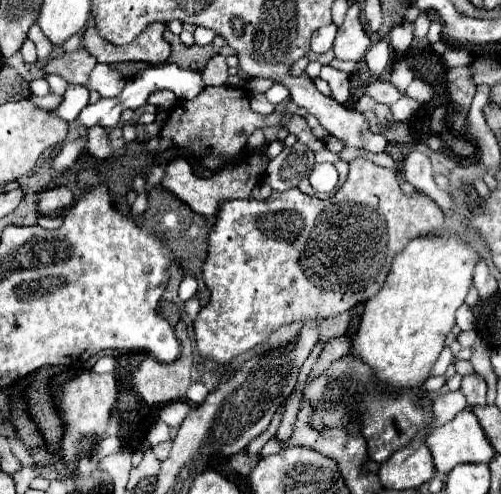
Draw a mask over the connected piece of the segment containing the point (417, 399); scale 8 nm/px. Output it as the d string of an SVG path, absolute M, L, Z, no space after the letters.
M344 355L306 387L304 399L310 401L314 407L314 419L310 421L310 425L316 429L320 429L322 425L332 427L360 417L370 459L374 459L376 463L384 463L396 449L408 445L418 429L422 429L422 425L430 421L432 397L426 389L414 389L408 393L400 393L398 397L380 395L378 387L370 379L370 373L372 371L360 359Z

